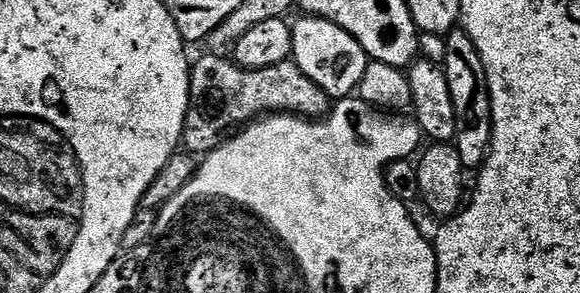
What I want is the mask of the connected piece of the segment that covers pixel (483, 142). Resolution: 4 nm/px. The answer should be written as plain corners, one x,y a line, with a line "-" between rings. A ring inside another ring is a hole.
462,29
447,32
443,72
449,81
449,97
453,97
453,109
457,113
457,129
453,145
461,157
461,165
468,172
478,172
491,153
493,141
493,117
491,116
491,94
487,84
487,70
477,45

